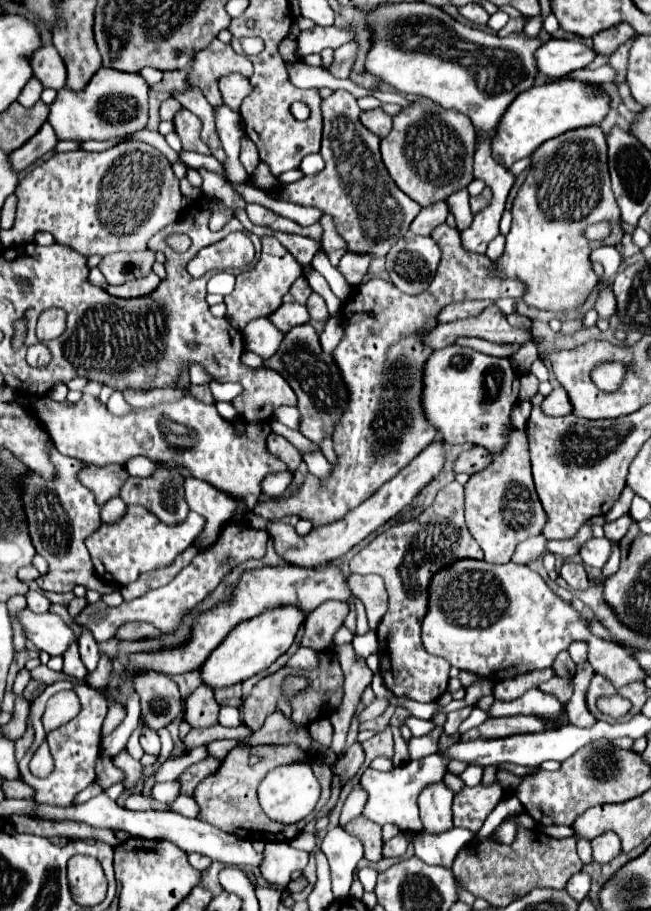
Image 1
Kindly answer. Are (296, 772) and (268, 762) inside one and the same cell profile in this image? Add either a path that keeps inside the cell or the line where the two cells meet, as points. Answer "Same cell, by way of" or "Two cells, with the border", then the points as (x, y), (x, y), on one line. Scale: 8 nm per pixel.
Two cells, with the border (260, 783), (278, 765), (311, 759)

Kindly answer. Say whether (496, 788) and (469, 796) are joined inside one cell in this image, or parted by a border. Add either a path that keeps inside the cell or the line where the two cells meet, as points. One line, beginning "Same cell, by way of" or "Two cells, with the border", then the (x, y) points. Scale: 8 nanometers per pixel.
Same cell, by way of (483, 794)

